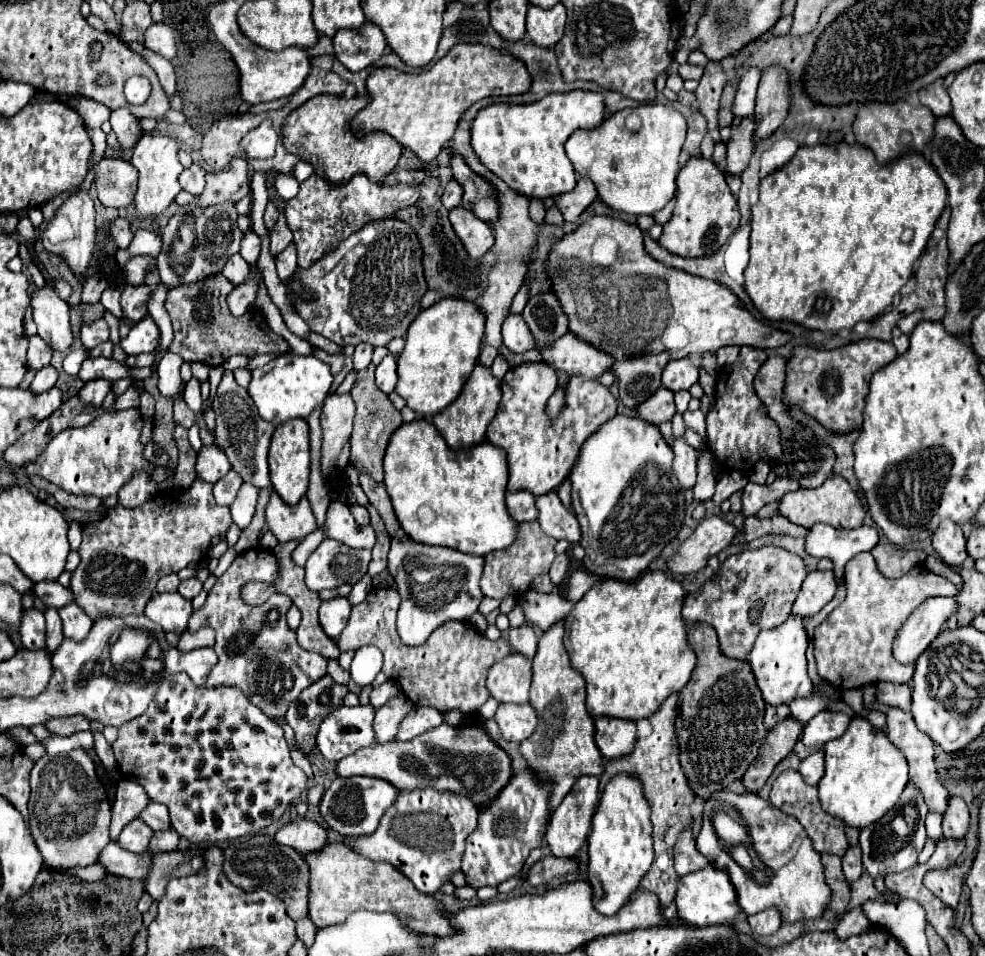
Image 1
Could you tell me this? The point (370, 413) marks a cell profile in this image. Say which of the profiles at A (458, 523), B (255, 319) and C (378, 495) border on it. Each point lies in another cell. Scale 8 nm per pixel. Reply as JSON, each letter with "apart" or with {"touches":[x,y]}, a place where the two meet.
{"A":{"touches":[388,444]},"B":"apart","C":{"touches":[366,472]}}

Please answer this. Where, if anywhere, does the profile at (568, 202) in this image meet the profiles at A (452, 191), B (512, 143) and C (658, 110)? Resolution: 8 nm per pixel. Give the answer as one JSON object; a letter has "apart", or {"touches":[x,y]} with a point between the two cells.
{"A":"apart","B":{"touches":[570,190]},"C":{"touches":[591,182]}}

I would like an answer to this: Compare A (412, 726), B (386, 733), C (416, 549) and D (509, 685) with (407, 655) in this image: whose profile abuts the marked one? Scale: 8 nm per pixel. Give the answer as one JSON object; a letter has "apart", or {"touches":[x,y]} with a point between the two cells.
{"A":{"touches":[429,706]},"B":{"touches":[408,699]},"C":{"touches":[429,635]},"D":{"touches":[489,669]}}

